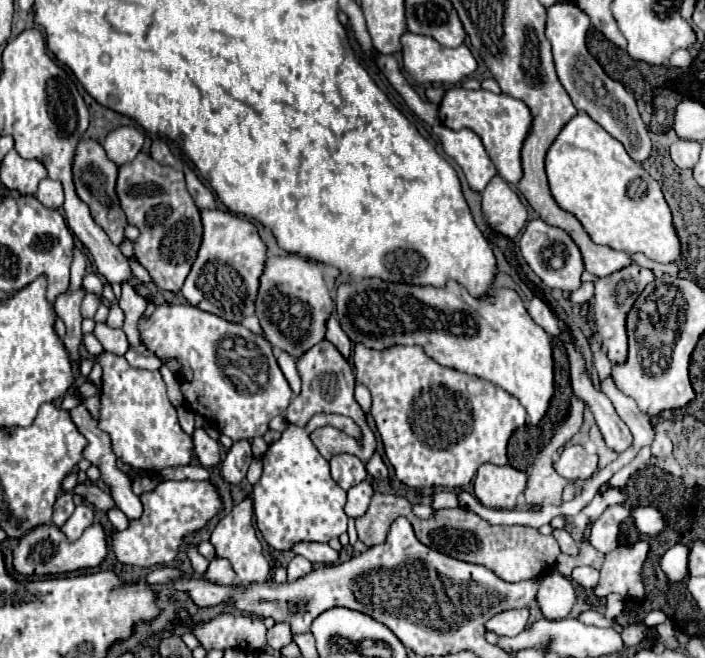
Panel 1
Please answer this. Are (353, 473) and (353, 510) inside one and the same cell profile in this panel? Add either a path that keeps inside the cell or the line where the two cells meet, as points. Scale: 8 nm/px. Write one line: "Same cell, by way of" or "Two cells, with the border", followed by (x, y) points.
Two cells, with the border (346, 491), (349, 490), (349, 488), (352, 488), (353, 486), (356, 486), (357, 484), (364, 482), (366, 479), (369, 479)

